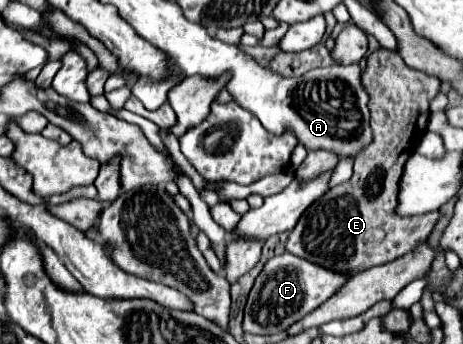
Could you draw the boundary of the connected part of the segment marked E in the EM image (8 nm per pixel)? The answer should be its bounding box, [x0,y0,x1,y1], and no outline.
[287,47,443,271]

